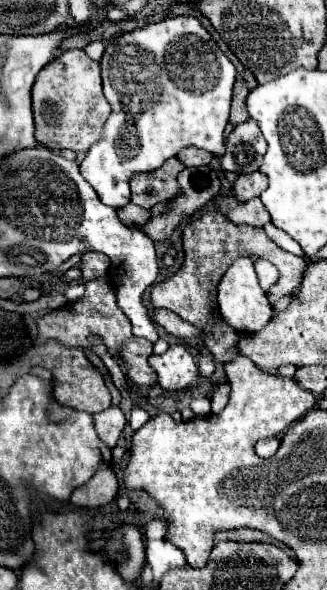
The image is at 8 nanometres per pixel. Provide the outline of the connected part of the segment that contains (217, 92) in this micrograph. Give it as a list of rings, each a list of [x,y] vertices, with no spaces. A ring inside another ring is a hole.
[[[172,16],[158,24],[126,32],[116,42],[108,44],[100,66],[104,96],[112,106],[112,114],[102,128],[102,138],[88,150],[86,158],[82,160],[80,172],[106,206],[124,208],[130,202],[130,176],[136,172],[160,168],[184,146],[204,148],[214,156],[224,154],[224,128],[230,118],[236,68],[210,38],[208,30],[200,24],[198,18]],[[142,72],[148,72],[148,76],[144,78]]]

